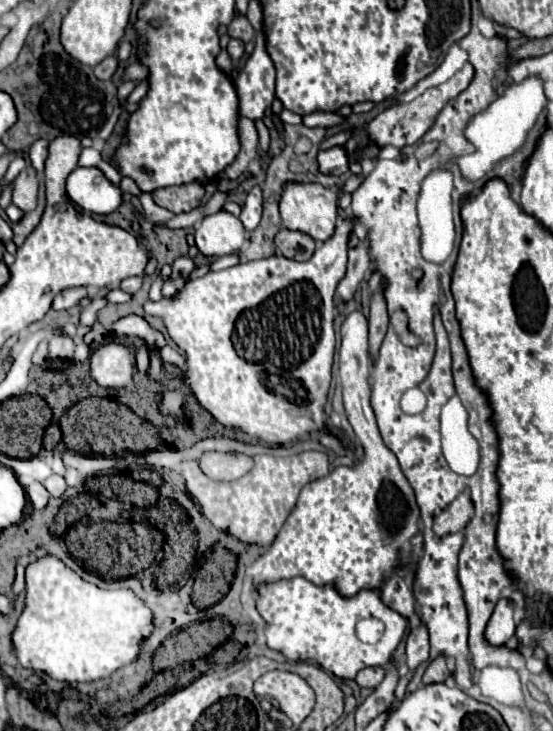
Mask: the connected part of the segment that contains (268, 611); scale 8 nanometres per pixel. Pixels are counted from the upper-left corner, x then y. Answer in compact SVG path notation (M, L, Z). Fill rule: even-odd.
M294 577L280 579L278 583L260 583L256 593L256 609L266 623L266 645L284 653L292 651L294 661L316 661L324 671L340 679L354 679L366 667L386 665L408 627L400 613L382 603L378 589L362 589L354 597L344 597L334 585L314 585L308 579ZM364 617L376 617L386 625L376 645L360 643L354 635L354 625Z

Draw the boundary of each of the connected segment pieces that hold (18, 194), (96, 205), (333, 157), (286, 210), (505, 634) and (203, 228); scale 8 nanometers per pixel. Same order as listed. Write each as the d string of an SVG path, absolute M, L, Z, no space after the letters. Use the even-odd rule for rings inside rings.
M28 163L28 167L24 167L24 171L20 171L20 175L14 181L12 203L22 211L32 211L36 207L36 195L38 195L38 179L36 171Z
M76 167L66 179L68 197L92 215L114 213L122 203L122 193L98 169Z
M342 147L318 151L318 171L324 175L342 175L348 171L348 155Z
M290 183L284 187L284 195L280 201L280 217L286 229L302 231L314 241L326 241L330 239L330 235L334 235L334 223L338 217L338 193L318 183Z
M500 599L496 603L496 609L488 621L488 627L486 627L486 639L488 643L492 645L504 645L508 643L514 633L516 633L516 625L514 625L514 605L512 605L512 599Z
M218 211L206 215L196 227L196 247L204 257L224 257L240 253L244 245L244 227L238 217Z

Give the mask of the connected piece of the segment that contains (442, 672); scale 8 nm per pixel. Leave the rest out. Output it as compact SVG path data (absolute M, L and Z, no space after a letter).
M438 657L438 659L434 659L434 661L428 665L428 669L426 669L424 677L422 677L422 683L424 683L424 685L444 683L448 677L450 677L450 671L448 671L448 667L446 667L446 659L444 659L444 657Z

